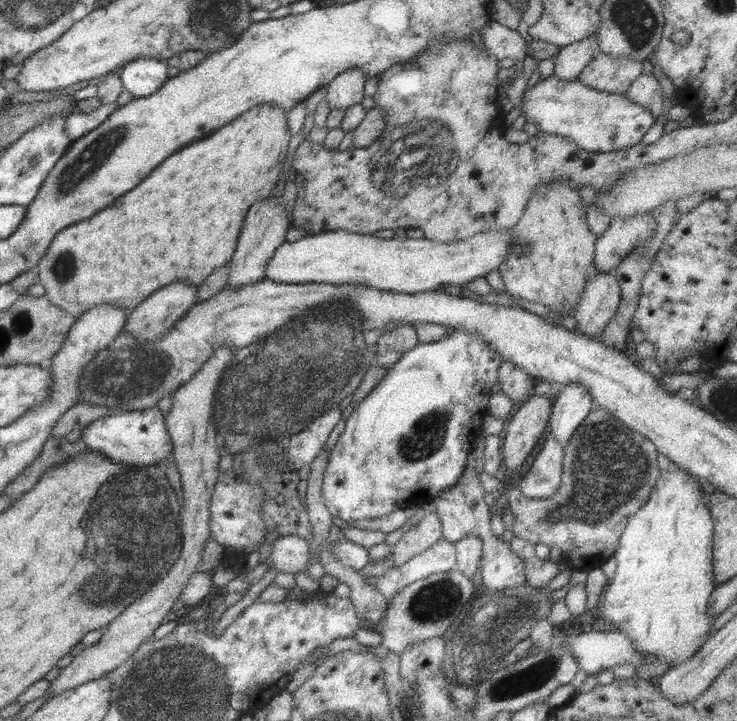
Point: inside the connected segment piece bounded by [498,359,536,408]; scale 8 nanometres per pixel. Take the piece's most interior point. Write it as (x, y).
(515, 383)

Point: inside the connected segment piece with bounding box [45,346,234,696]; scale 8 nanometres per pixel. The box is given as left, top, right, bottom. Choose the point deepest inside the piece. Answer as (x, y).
(189, 423)

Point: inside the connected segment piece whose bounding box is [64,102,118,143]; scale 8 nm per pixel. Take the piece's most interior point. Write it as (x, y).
(76, 125)

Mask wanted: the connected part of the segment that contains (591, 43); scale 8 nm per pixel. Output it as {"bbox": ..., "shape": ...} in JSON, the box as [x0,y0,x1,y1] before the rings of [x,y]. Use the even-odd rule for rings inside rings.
{"bbox":[553,34,598,80],"shape":[[[598,34],[560,47],[553,64],[553,75],[563,80],[575,80],[598,52]]]}

